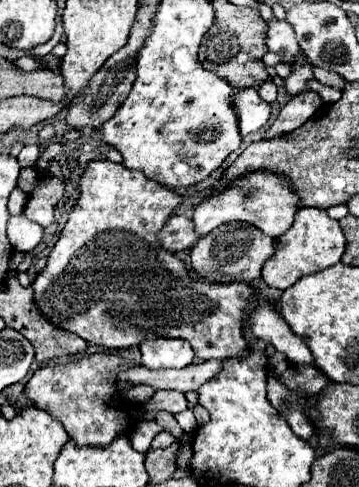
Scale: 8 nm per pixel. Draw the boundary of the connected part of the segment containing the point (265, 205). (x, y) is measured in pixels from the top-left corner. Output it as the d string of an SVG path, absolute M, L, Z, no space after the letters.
M249 173L235 185L223 189L217 199L203 201L201 207L195 209L191 221L197 235L207 235L213 227L219 227L229 221L245 221L261 229L265 235L277 239L285 229L289 229L289 223L293 223L293 215L297 213L297 209L297 197L293 195L293 189L283 177L269 173Z

